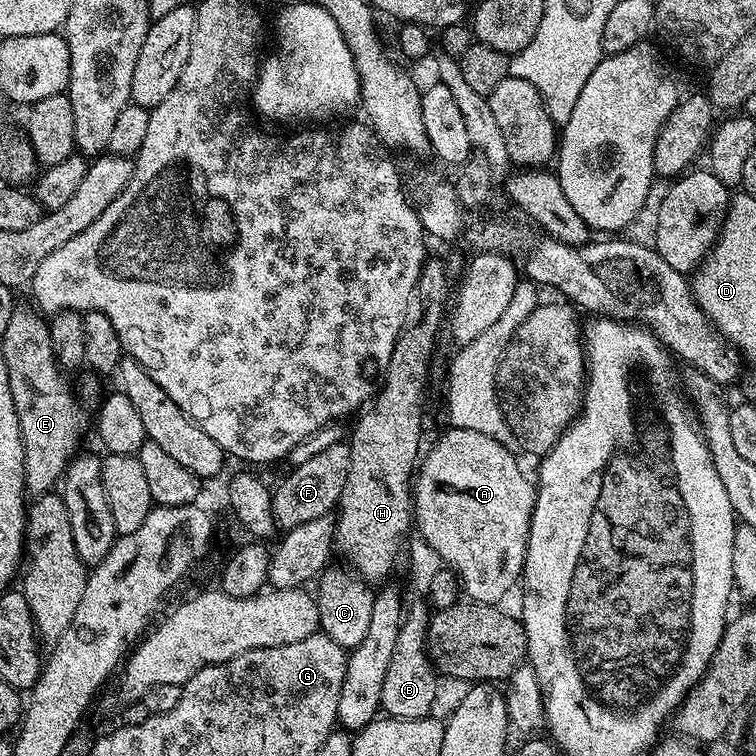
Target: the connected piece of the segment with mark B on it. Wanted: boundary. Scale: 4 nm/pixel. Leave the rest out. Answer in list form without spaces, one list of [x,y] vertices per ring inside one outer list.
[[[425,601],[409,603],[380,695],[381,709],[393,719],[417,720],[432,713],[432,701],[437,694],[439,677],[427,653],[429,619],[430,608]]]

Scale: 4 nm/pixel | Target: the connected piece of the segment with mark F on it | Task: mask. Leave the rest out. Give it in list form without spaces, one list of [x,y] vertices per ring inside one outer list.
[[[341,442],[314,454],[314,458],[295,465],[292,473],[272,492],[272,509],[277,529],[287,530],[331,513],[339,505],[340,495],[350,475],[350,446]]]

